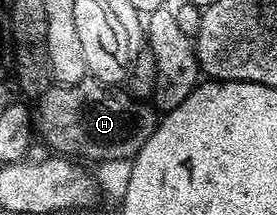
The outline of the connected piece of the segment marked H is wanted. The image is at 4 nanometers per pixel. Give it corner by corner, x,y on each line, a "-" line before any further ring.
88,79
72,85
56,84
38,98
37,133
43,136
45,144
59,155
70,155
75,159
88,157
92,163
109,159
131,159
145,147
149,135
153,135
157,124
156,110
146,100
132,97
126,88
104,85
102,81

